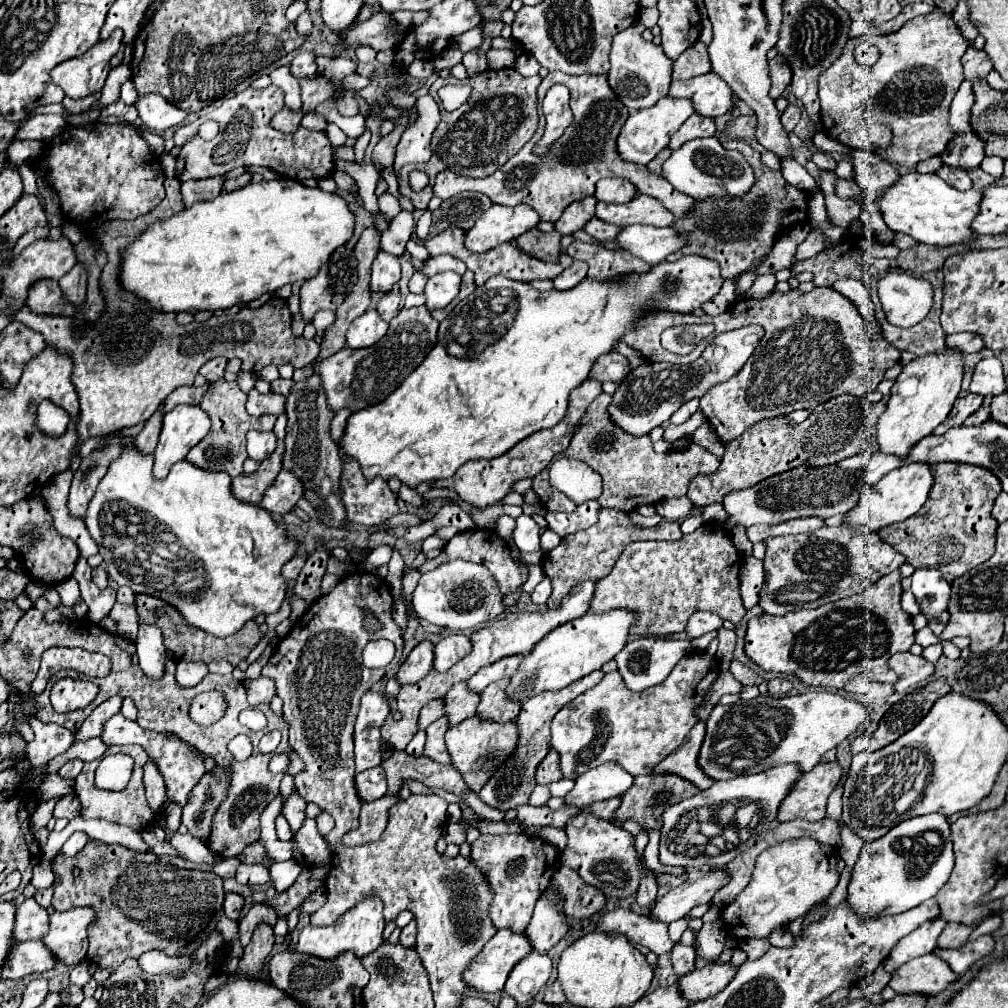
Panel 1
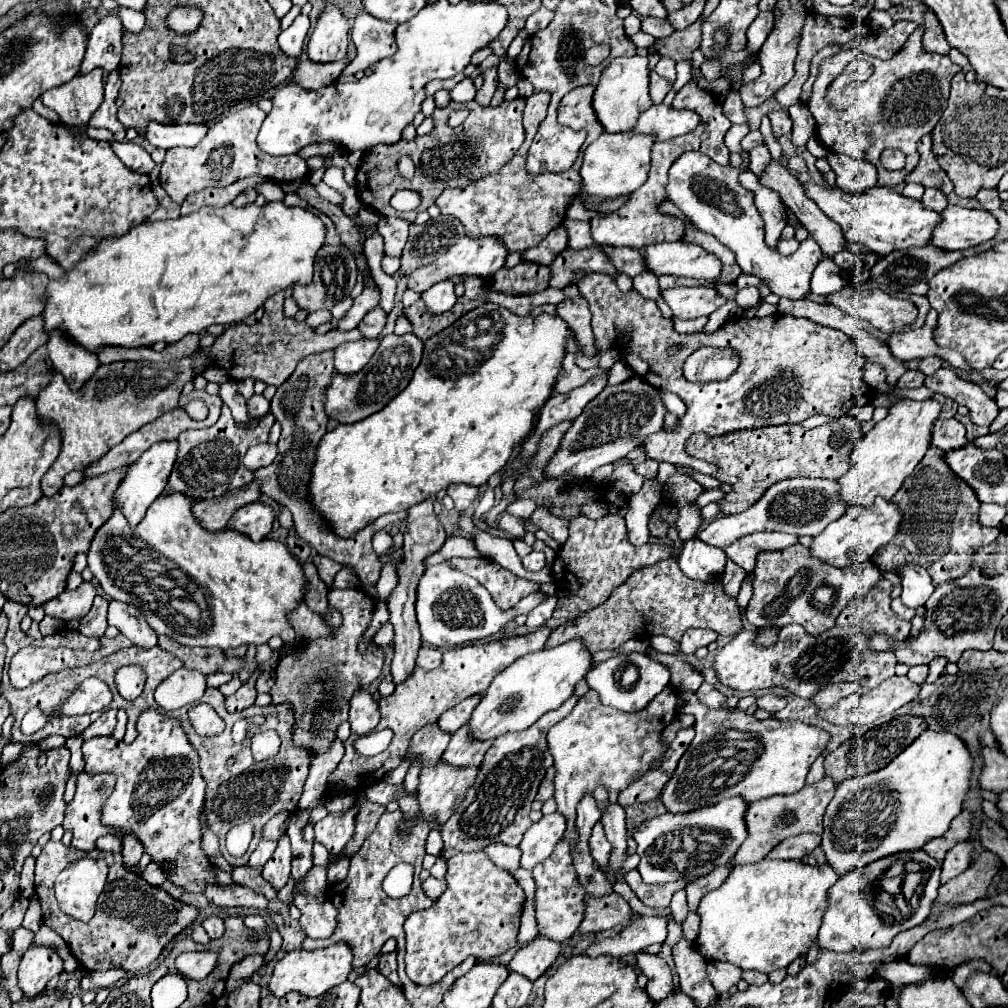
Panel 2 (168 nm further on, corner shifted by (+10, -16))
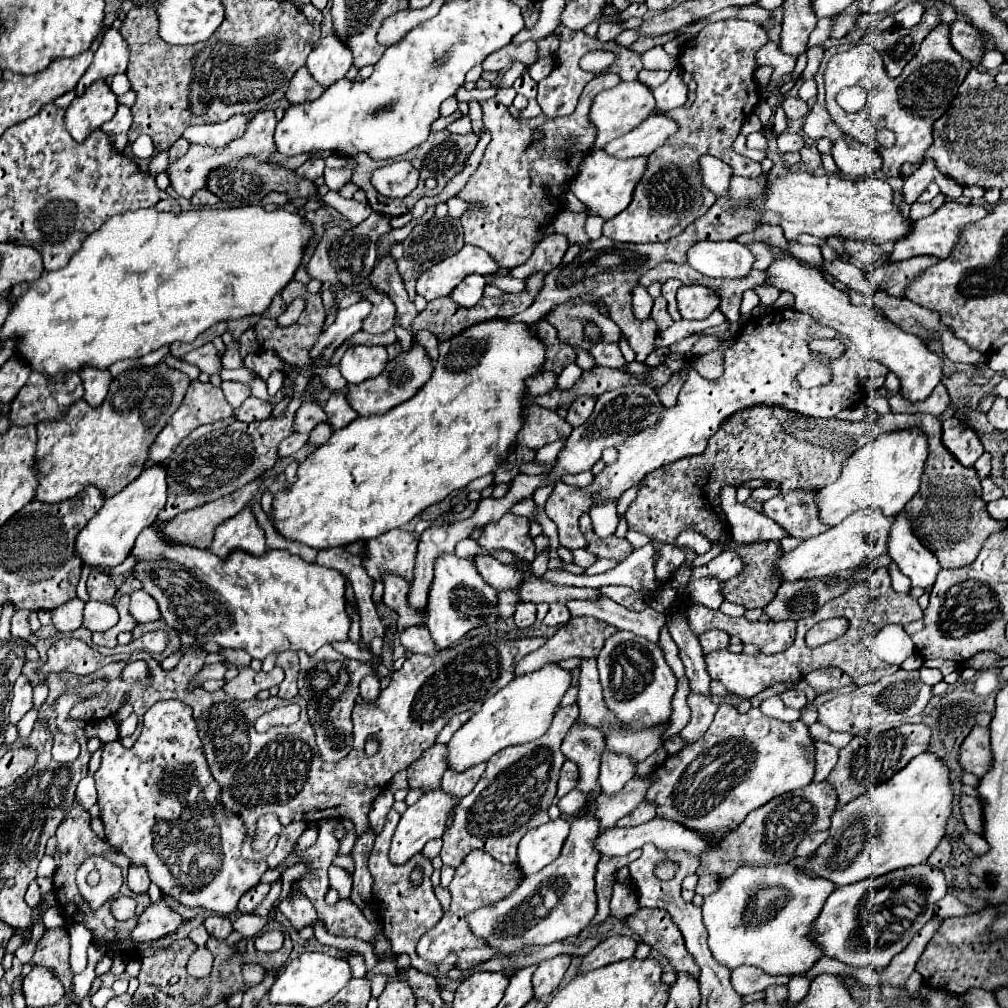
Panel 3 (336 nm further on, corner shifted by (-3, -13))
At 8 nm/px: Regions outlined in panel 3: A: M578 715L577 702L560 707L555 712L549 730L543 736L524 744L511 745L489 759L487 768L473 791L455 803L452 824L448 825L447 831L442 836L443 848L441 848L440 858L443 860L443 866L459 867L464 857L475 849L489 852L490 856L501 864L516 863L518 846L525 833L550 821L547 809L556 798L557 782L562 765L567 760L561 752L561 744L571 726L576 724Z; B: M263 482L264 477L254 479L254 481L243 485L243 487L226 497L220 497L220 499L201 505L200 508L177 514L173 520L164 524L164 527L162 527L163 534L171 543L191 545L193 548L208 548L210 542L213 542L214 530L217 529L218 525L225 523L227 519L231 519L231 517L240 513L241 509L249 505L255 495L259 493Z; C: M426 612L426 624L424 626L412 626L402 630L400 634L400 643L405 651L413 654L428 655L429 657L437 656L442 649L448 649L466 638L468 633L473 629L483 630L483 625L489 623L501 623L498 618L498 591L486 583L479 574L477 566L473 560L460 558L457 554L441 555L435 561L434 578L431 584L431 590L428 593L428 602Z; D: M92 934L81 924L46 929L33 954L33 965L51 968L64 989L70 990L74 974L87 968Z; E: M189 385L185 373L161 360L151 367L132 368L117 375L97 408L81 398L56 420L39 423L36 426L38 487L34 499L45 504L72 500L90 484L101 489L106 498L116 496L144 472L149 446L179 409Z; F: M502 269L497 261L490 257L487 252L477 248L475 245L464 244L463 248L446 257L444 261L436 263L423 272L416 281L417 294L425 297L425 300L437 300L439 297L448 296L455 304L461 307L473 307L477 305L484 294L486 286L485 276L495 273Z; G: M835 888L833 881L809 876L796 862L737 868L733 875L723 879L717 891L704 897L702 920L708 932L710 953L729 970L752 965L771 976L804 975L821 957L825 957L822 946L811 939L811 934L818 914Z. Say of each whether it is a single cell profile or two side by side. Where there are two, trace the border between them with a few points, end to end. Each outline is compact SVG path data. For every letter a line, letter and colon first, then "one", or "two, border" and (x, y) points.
A: one
B: one
C: two, border (425, 624), (433, 644), (439, 650)
D: two, border (67, 927), (69, 937), (69, 968), (74, 973)
E: one
F: two, border (484, 276), (478, 273), (465, 276), (447, 295)
G: one

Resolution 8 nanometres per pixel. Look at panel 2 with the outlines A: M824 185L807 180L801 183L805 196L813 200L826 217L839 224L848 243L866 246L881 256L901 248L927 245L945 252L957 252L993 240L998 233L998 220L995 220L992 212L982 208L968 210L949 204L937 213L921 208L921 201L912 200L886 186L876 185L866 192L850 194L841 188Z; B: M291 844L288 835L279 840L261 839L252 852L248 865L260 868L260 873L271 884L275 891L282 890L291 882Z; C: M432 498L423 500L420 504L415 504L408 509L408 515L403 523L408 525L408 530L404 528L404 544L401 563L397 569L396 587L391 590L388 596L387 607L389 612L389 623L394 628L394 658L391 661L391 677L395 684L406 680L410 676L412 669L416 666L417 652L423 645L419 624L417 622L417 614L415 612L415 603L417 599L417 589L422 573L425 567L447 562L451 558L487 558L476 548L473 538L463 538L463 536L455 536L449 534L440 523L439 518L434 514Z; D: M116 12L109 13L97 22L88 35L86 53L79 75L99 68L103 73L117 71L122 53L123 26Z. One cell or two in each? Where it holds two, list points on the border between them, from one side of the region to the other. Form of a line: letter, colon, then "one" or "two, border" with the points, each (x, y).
A: two, border (939, 213), (927, 241), (928, 244)
B: two, border (279, 840), (265, 864), (260, 868)
C: two, border (449, 534), (444, 545), (424, 563), (425, 566)
D: one

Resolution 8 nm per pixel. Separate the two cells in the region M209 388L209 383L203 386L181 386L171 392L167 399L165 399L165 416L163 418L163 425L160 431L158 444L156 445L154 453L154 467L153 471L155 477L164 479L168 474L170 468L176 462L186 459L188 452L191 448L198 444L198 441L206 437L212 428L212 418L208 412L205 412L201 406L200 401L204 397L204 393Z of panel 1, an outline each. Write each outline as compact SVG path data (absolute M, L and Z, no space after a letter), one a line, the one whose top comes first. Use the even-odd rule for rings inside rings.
M205 383L203 386L181 386L176 388L174 392L171 392L167 399L165 399L165 408L163 412L167 413L173 410L177 404L200 404L204 393L209 388L209 383Z
M177 404L165 413L154 453L155 477L164 479L176 462L186 459L191 448L206 437L212 418L199 404Z

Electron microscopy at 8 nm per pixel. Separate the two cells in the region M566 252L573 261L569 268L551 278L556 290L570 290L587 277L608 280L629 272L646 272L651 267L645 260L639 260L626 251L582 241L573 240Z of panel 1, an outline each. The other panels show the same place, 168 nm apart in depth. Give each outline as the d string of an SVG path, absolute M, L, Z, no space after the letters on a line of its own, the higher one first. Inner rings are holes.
M573 240L566 252L573 260L588 264L587 277L593 280L608 280L629 272L646 272L651 267L645 260L639 260L626 251L582 241Z
M573 260L569 268L562 269L562 272L558 273L558 276L551 278L554 289L563 291L574 288L584 278L587 278L588 269L588 264L585 264L584 261Z

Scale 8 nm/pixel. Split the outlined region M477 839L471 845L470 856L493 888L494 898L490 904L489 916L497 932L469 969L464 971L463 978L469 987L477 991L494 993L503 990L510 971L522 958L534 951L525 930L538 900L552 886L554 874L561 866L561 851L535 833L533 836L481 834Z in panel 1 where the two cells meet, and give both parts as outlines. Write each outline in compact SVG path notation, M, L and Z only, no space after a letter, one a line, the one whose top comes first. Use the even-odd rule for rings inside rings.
M481 834L471 845L470 856L493 888L494 898L489 916L497 930L508 928L511 932L525 933L535 906L545 890L552 886L554 874L561 866L558 850L535 834Z
M501 928L488 941L469 969L464 971L464 981L469 987L484 993L503 990L510 971L532 951L534 947L526 933L518 934L508 928Z

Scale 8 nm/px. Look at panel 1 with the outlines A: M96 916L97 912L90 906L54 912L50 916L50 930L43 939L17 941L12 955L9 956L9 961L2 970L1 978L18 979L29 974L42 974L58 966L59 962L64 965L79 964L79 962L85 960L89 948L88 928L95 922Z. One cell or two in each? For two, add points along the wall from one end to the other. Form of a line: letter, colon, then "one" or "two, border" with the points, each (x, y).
A: two, border (43, 939), (42, 941), (58, 962)

